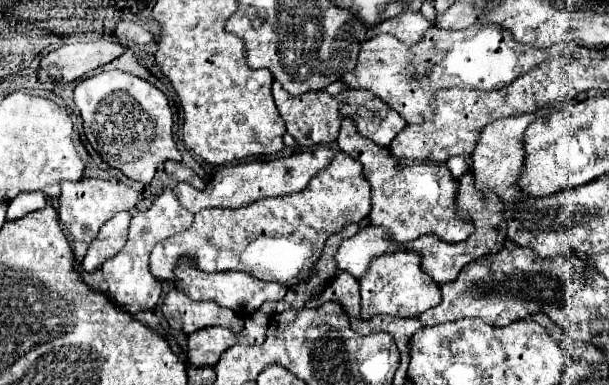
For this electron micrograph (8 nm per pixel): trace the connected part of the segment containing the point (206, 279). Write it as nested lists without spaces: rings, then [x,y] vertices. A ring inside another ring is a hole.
[[[190,257],[178,261],[178,265],[174,267],[174,287],[182,293],[186,293],[190,299],[194,301],[216,301],[222,307],[232,309],[236,315],[240,317],[250,317],[252,313],[256,313],[260,309],[260,305],[264,301],[280,301],[286,295],[286,287],[282,287],[282,283],[266,283],[260,279],[254,279],[252,275],[244,275],[244,273],[236,273],[236,271],[226,271],[226,273],[206,273],[200,271]]]

